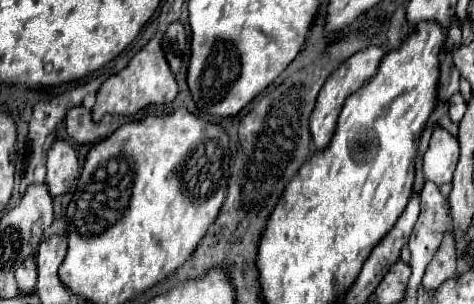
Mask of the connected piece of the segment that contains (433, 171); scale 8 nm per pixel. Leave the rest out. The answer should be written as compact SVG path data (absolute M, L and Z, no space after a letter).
M436 126L430 138L428 152L424 154L424 176L426 180L442 186L446 182L452 182L452 174L458 160L458 140L444 130L442 126Z

